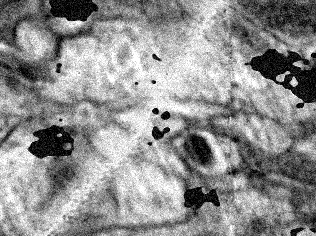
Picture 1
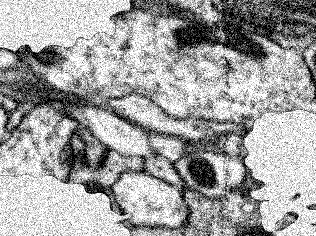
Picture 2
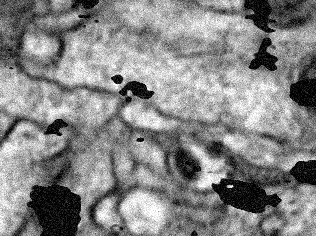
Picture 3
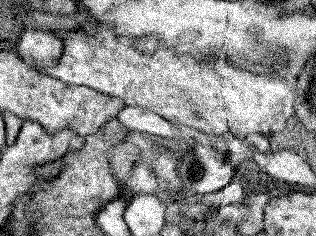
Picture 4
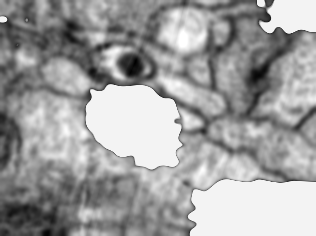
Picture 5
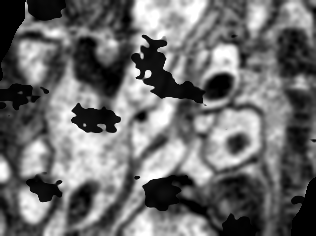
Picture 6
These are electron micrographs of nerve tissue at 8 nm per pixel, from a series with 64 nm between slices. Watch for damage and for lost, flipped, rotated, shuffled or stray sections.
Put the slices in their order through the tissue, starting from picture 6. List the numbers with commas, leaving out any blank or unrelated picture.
6, 2, 1, 5, 3, 4

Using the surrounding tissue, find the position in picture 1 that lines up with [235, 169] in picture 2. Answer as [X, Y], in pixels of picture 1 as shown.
[237, 152]

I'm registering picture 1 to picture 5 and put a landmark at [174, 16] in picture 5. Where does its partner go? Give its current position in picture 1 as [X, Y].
[163, 215]

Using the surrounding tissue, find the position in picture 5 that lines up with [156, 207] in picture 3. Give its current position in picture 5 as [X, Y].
[173, 35]

